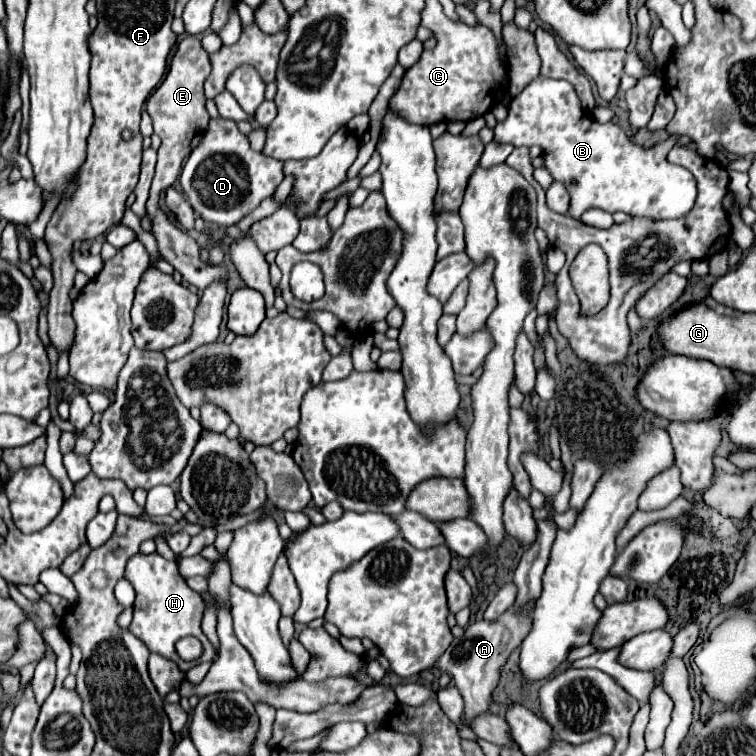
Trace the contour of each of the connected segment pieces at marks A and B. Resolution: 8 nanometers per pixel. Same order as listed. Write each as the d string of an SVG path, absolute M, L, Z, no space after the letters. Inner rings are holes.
M533 606L527 610L509 608L493 622L481 620L467 626L465 634L461 638L455 638L451 642L451 648L447 648L447 652L439 658L439 664L435 664L435 668L439 672L447 672L461 690L465 700L465 710L463 710L465 724L471 720L471 716L489 710L491 692L499 682L501 666L507 662L509 654L523 642L523 636L527 636L527 632L531 630L531 610Z
M539 76L529 82L521 94L517 94L511 104L507 118L495 126L495 140L509 142L513 146L541 146L545 166L551 176L565 184L571 196L571 212L569 216L579 218L587 208L603 208L607 212L623 210L631 216L649 216L649 218L679 218L685 216L695 202L697 188L695 178L689 170L669 164L667 152L673 148L677 136L669 136L669 140L653 146L643 148L629 140L629 136L613 122L599 124L589 112L579 106L579 98L575 88L565 80L553 80Z

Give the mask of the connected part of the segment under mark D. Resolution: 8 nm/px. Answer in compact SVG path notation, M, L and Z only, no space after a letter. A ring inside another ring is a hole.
M215 118L207 136L183 164L179 182L191 208L213 226L233 226L247 216L259 202L275 192L285 178L283 162L255 152L233 120Z

